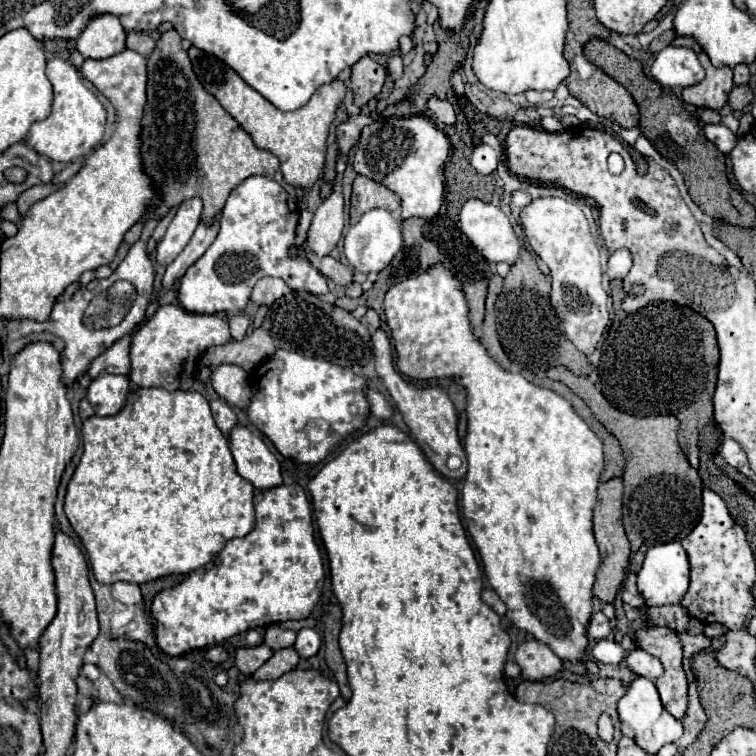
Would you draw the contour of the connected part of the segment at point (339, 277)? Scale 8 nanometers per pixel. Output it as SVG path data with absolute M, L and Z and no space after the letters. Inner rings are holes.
M307 254L309 262L323 274L327 276L329 280L333 280L335 284L341 284L341 286L349 286L353 282L353 270L345 264L341 264L339 260L331 258L331 256L323 256L323 258L317 258L313 254Z

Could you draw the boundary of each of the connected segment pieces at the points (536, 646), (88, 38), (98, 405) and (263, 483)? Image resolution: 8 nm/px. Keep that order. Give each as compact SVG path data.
M537 640L519 644L515 662L521 666L521 676L527 680L545 680L561 670L561 658L553 650Z
M99 14L77 38L77 50L85 58L109 58L125 50L125 30L117 16Z
M105 374L91 382L87 390L87 400L95 408L97 416L113 416L121 412L130 392L130 381L127 376Z
M237 424L229 434L229 448L237 466L237 472L249 480L255 488L267 490L279 486L281 466L259 434Z

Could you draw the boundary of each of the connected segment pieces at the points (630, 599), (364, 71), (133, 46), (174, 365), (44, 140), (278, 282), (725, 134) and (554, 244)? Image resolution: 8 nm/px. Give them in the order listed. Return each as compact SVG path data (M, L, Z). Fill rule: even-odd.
M634 572L627 574L627 580L625 580L625 586L623 586L623 602L631 608L641 608L645 606L645 600L643 596L639 596L639 590L636 586L637 575Z
M365 56L357 64L353 64L351 90L353 90L355 104L359 108L363 108L369 100L373 100L381 92L381 88L385 84L385 76L387 76L387 70L369 56Z
M127 32L127 48L139 52L141 56L149 56L155 48L155 40L147 32Z
M159 306L131 338L129 380L139 388L159 386L165 390L189 390L195 380L199 356L217 344L231 340L229 324L217 314L193 314L181 306Z
M53 58L47 62L47 78L53 84L53 110L51 114L35 122L27 134L27 144L39 154L55 162L73 162L87 156L105 134L105 108L97 96L83 84L81 74L65 60Z
M263 278L255 284L251 300L257 306L271 306L275 300L283 298L287 292L291 292L291 288L281 278Z
M709 124L709 126L703 126L703 134L709 142L713 142L719 152L723 154L729 154L731 148L735 148L737 144L737 136L723 124Z
M537 198L521 210L521 226L533 248L533 252L549 266L553 290L551 304L561 318L561 326L567 338L585 354L591 356L595 344L605 334L609 324L607 294L601 286L601 264L599 248L589 232L585 214L577 204L563 198Z

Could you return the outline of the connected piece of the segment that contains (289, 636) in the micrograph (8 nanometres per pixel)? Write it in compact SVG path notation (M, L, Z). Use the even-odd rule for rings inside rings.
M271 624L265 630L265 646L271 650L281 650L293 646L296 640L296 632L281 628L279 624Z

